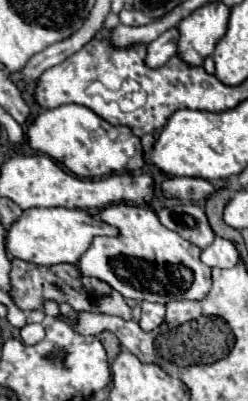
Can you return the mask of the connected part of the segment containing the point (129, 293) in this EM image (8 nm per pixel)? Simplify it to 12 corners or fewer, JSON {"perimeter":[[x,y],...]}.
{"perimeter":[[152,208],[92,216],[118,228],[76,264],[126,300],[198,300],[212,286],[200,248]]}

